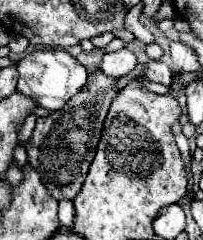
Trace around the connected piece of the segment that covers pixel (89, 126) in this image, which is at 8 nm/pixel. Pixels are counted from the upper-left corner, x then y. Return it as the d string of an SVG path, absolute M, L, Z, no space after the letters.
M99 68L89 72L87 84L57 112L51 112L45 118L37 118L31 140L25 144L29 164L39 172L41 182L49 190L55 200L73 200L81 190L85 174L89 172L91 160L95 156L95 148L99 144L99 136L103 130L103 120L107 110L117 96L117 80L105 76Z

